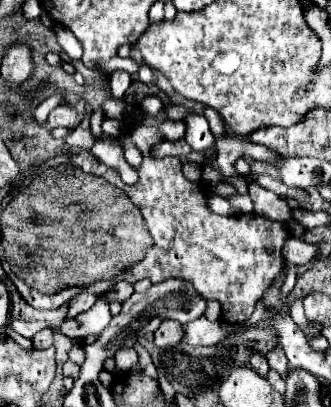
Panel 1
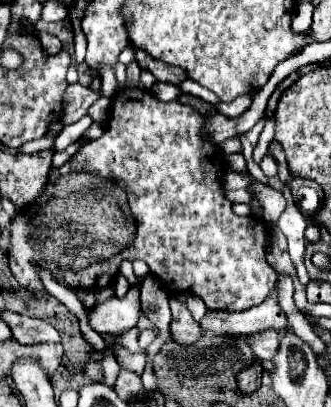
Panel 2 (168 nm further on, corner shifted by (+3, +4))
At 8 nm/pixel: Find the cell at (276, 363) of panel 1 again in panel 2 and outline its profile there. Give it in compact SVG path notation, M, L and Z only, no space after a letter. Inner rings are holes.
M263 332L261 336L253 336L253 340L247 340L247 342L259 360L271 360L279 348L279 334Z

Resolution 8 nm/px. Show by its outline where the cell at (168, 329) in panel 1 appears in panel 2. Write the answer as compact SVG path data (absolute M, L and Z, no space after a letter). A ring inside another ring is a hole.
M173 296L170 297L170 309L172 320L169 326L171 330L171 338L177 342L177 344L183 344L183 346L191 346L193 342L197 342L201 338L201 328L197 328L197 322L193 320L193 316L187 309L186 304L175 300Z

